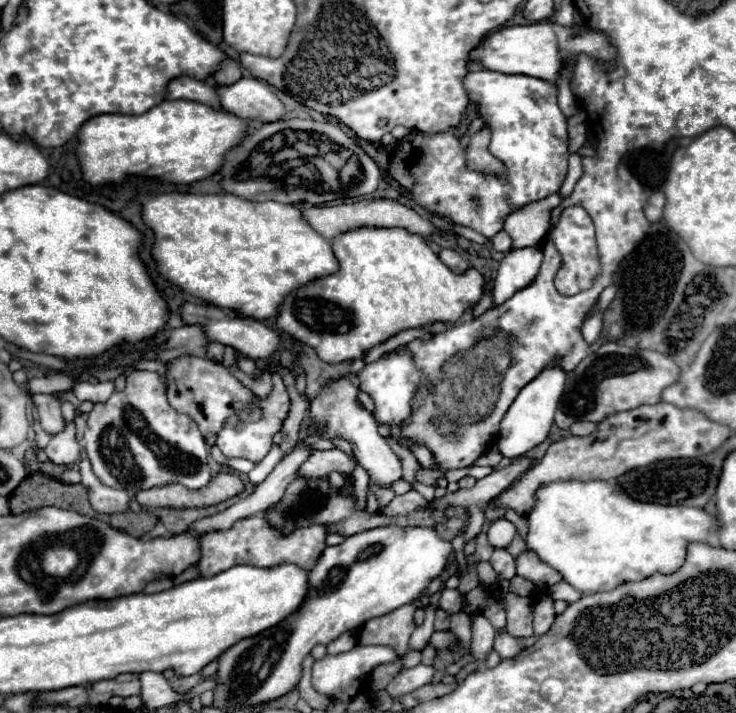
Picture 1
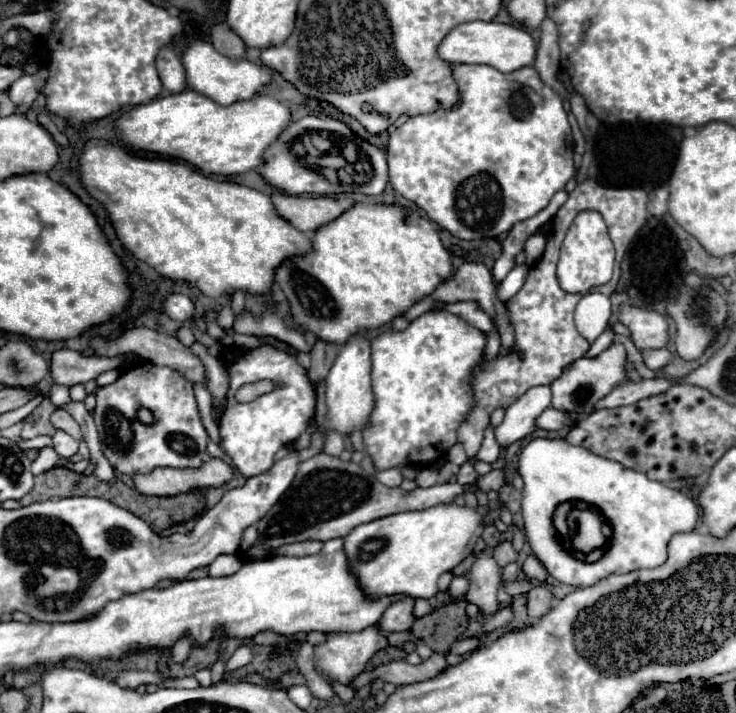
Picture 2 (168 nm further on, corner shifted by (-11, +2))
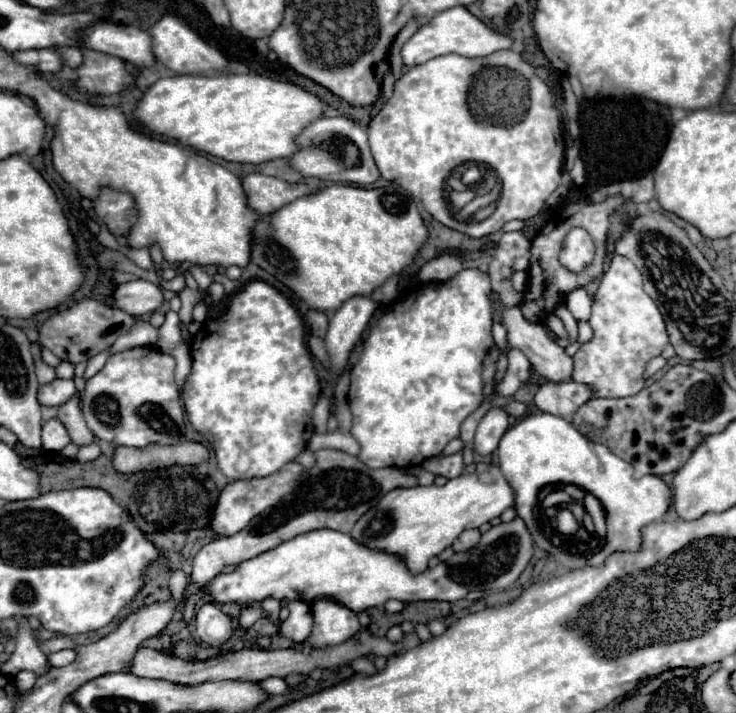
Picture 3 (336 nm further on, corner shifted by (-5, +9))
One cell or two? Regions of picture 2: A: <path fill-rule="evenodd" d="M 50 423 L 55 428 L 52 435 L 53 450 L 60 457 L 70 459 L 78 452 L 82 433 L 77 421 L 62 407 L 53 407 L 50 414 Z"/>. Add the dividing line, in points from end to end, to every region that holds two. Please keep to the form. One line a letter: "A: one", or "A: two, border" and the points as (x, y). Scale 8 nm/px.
A: two, border (55, 430), (62, 429), (79, 440)

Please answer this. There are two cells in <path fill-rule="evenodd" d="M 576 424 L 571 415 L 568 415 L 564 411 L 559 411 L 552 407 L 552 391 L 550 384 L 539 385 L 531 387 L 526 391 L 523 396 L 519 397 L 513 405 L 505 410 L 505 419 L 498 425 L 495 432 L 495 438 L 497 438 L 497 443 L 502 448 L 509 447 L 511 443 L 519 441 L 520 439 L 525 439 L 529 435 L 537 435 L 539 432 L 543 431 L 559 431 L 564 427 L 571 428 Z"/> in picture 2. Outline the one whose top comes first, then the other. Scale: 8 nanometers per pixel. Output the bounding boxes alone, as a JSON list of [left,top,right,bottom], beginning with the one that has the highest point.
[[494,384,552,448],[536,407,576,432]]

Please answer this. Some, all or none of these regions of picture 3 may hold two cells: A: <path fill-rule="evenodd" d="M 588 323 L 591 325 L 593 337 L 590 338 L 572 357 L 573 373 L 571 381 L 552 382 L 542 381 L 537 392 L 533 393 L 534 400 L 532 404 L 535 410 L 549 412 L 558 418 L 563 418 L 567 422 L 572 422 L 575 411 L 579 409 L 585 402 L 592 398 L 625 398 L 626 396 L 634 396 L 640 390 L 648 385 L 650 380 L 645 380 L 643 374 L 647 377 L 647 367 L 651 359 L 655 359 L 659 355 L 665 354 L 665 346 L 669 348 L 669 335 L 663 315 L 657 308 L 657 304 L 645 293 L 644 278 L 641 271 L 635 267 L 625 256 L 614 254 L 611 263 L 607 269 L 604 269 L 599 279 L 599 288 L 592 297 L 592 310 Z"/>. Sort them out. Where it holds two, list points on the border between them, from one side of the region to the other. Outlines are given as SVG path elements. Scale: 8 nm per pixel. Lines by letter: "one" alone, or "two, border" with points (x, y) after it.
A: two, border (571, 381), (584, 383), (590, 389), (592, 397)

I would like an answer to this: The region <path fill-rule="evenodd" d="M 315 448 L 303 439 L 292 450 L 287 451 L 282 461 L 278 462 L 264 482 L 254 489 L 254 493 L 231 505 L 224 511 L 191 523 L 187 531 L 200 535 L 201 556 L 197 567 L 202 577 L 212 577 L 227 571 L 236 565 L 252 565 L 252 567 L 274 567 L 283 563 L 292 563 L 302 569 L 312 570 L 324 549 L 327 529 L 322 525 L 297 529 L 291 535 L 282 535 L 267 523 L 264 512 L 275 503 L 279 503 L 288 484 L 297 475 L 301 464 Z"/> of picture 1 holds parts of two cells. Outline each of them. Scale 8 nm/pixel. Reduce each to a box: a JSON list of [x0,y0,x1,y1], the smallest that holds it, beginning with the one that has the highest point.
[[187,439,315,536],[197,514,327,577]]

